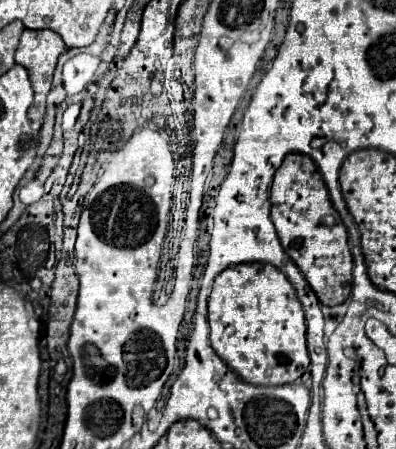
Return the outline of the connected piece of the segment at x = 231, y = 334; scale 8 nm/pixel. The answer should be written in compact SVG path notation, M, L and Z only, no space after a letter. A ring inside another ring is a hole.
M238 264L216 280L208 300L210 342L216 354L242 380L278 386L298 380L310 364L304 312L288 278L270 264Z

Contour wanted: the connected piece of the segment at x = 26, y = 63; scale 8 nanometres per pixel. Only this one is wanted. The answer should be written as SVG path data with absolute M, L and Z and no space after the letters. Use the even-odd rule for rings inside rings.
M24 30L16 52L16 62L30 72L34 88L34 104L28 110L30 120L42 120L46 116L46 96L52 86L52 74L58 56L66 50L66 44L58 32L52 30Z

